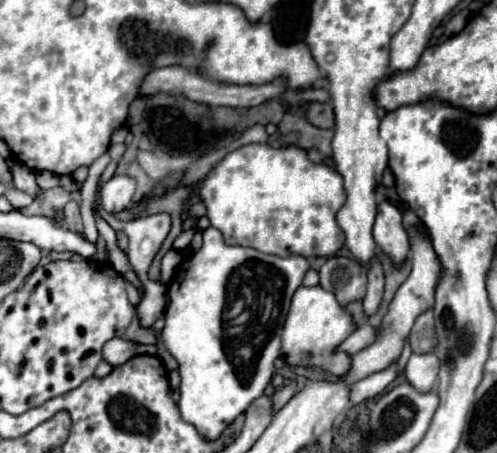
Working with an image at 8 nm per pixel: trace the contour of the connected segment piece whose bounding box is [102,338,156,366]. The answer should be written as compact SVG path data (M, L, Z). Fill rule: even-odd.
M112 338L110 342L106 342L106 346L102 346L102 358L112 366L120 366L136 354L156 354L156 346L134 344L122 338Z

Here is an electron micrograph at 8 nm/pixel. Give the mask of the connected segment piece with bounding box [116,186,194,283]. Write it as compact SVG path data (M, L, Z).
M180 186L176 188L174 192L162 196L162 198L154 198L150 202L140 202L140 204L134 204L122 212L116 214L116 218L120 220L134 220L138 216L148 216L148 214L158 214L158 212L168 212L172 218L171 230L164 240L159 252L155 256L148 275L153 281L162 283L160 276L160 265L163 256L172 248L174 240L182 232L182 208L184 204L188 202L188 198L192 196L194 192L194 186Z

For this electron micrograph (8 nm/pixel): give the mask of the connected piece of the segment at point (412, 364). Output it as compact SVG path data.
M412 354L406 364L406 380L418 392L430 392L436 386L438 378L438 358L436 354Z

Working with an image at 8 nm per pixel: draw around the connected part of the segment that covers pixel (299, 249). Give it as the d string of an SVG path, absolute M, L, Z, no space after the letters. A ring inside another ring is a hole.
M268 144L242 146L210 170L210 174L200 182L198 192L208 208L210 224L224 234L228 244L254 248L274 256L300 254L304 258L330 258L344 246L344 232L336 224L336 212L346 202L342 176L326 164L312 164L304 148L272 148Z

